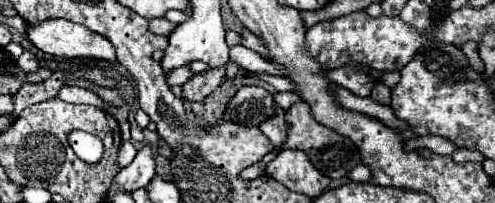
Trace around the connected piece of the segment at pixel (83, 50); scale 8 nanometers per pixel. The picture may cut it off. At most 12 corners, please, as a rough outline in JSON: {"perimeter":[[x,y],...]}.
{"perimeter":[[55,19],[27,27],[55,57],[115,61],[115,47],[85,25]]}

